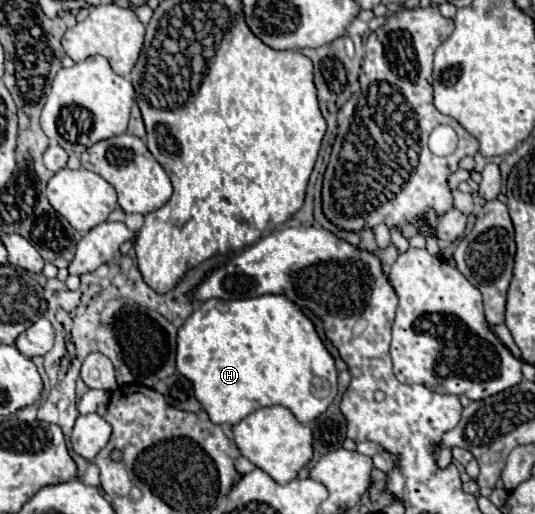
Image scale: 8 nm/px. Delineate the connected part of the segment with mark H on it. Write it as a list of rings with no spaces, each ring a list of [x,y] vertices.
[[[264,294],[244,300],[210,298],[202,302],[178,330],[176,368],[194,382],[196,400],[204,406],[214,424],[238,424],[254,410],[274,404],[290,408],[302,424],[308,424],[326,410],[338,392],[334,358],[318,336],[314,322],[298,304],[282,294]]]

